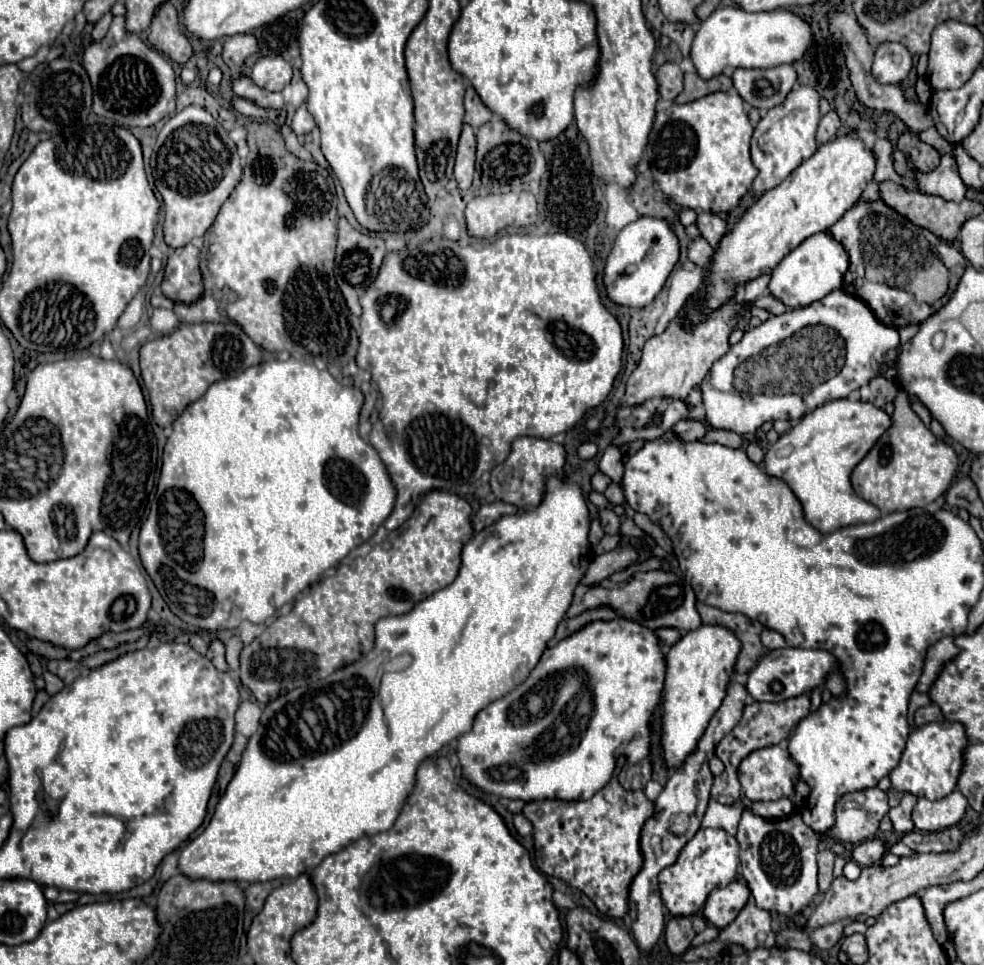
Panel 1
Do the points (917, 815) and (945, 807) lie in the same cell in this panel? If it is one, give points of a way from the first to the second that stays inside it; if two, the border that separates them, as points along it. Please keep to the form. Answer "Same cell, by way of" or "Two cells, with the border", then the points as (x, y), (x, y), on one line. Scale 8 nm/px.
Same cell, by way of (919, 821)

